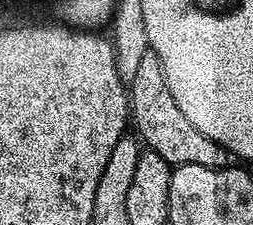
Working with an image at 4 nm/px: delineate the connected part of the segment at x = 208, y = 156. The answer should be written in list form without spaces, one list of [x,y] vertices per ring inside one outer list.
[[[152,51],[143,55],[139,68],[135,71],[133,80],[128,82],[127,88],[131,125],[132,128],[137,128],[136,136],[143,142],[148,152],[159,155],[159,159],[163,159],[170,167],[198,165],[199,167],[223,169],[230,164],[231,155],[228,151],[219,143],[215,143],[215,139],[207,139],[207,135],[197,130],[183,116],[183,111],[179,111],[175,99],[171,99],[171,91],[167,91],[163,67]]]

